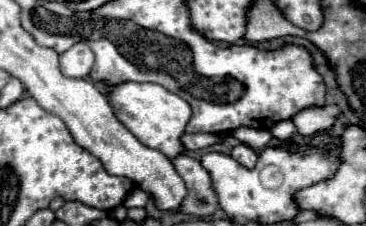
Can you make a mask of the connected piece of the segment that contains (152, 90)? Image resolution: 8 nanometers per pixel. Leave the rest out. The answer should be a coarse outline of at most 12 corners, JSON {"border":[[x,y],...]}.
{"border":[[159,84],[111,88],[119,120],[169,160],[185,152],[189,104]]}

